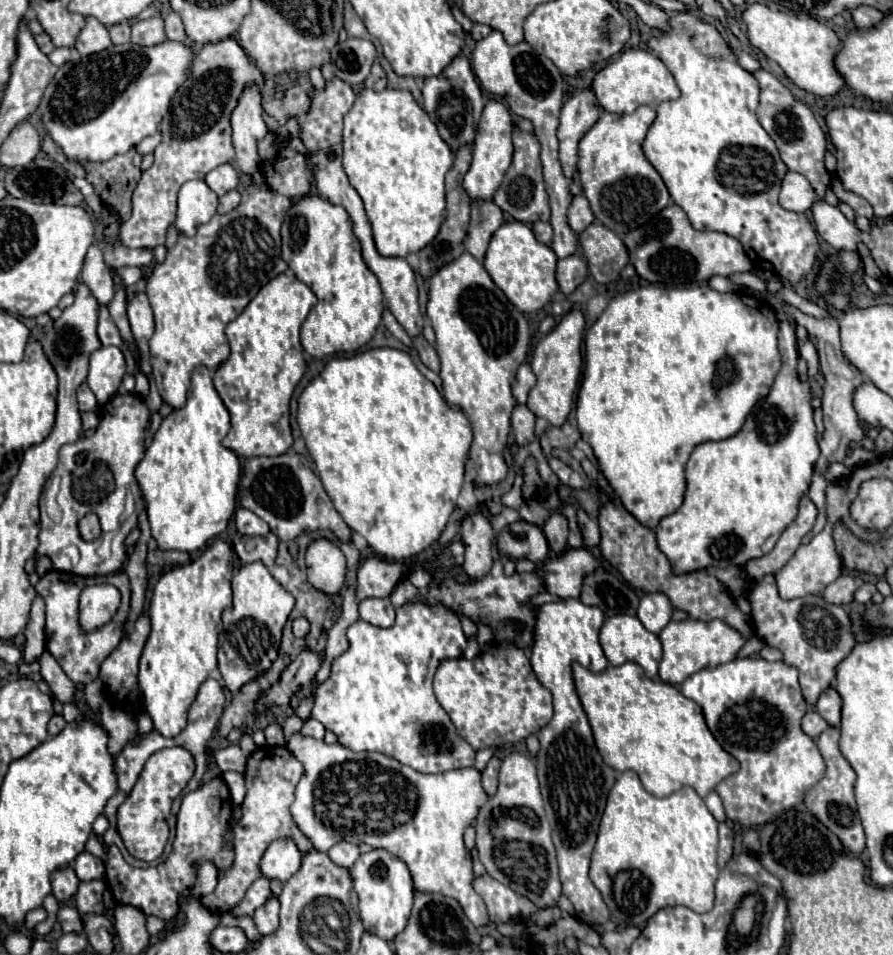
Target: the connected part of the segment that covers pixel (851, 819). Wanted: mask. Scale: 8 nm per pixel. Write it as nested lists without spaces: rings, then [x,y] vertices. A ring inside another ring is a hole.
[[[826,728],[818,740],[816,746],[826,762],[826,772],[824,776],[806,792],[804,804],[806,808],[830,830],[834,832],[844,848],[852,854],[862,854],[862,850],[866,848],[864,844],[864,830],[856,812],[856,802],[854,802],[854,782],[856,782],[856,774],[852,770],[852,766],[846,762],[846,758],[842,756],[840,748],[838,748],[838,738],[840,738],[840,730],[838,728]]]

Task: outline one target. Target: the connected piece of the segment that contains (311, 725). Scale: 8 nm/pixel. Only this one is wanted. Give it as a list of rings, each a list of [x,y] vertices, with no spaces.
[[[308,718],[306,724],[302,726],[302,734],[312,736],[312,738],[324,738],[324,732],[326,732],[324,726],[318,720],[314,720],[314,718]]]

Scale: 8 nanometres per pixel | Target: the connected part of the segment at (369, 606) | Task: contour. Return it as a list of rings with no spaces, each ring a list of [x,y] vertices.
[[[364,598],[360,602],[360,618],[380,626],[380,628],[388,628],[394,624],[394,606],[388,598]]]

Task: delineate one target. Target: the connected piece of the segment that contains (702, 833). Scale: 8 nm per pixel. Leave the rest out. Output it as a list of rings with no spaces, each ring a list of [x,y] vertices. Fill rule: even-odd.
[[[628,770],[616,778],[616,784],[608,794],[598,840],[590,858],[590,880],[600,890],[610,914],[626,926],[642,928],[660,908],[666,906],[688,906],[694,912],[710,912],[716,898],[714,884],[718,878],[716,848],[718,822],[690,786],[684,786],[666,798],[656,798],[644,790],[638,774]]]

